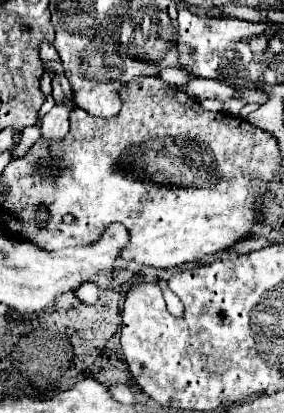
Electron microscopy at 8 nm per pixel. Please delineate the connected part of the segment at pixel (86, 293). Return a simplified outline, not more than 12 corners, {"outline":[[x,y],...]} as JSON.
{"outline":[[87,282],[74,291],[82,302],[98,300],[98,286]]}

